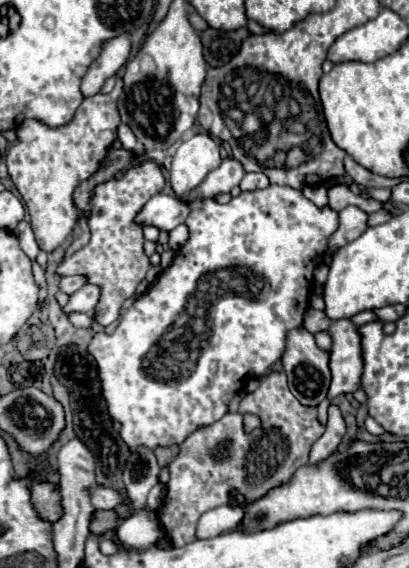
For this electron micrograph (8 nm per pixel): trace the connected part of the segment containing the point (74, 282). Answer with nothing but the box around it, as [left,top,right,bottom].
[60,276,86,294]

